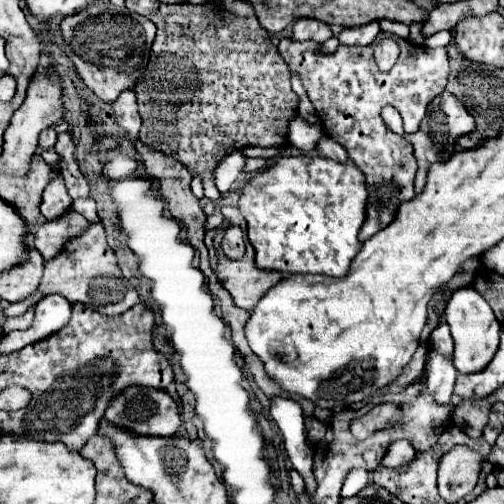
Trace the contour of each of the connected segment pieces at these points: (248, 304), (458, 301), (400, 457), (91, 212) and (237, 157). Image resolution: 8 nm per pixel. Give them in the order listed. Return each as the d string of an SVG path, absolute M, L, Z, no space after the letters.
M248 241L246 255L240 261L226 261L226 267L220 271L224 273L220 281L230 291L234 303L248 311L252 311L266 291L282 279L282 273L278 271L262 271L256 267L254 247Z
M464 287L452 293L448 305L446 305L446 323L450 325L450 333L454 339L454 367L458 369L458 373L478 373L482 371L494 357L494 353L498 351L498 343L500 343L500 331L502 325L498 323L498 319L494 317L494 311L490 309L490 305L486 303L486 299L474 291L472 287Z
M403 439L394 442L381 461L381 465L397 468L411 462L416 455L412 444Z
M92 197L77 199L74 201L74 209L84 215L90 223L100 223L100 217L96 213L96 201Z
M240 151L226 155L220 165L214 171L214 183L218 187L220 193L228 193L232 189L232 183L238 179L242 167L244 167L244 155L240 155Z

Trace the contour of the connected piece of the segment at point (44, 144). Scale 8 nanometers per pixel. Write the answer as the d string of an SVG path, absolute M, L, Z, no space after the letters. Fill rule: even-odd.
M50 127L50 129L44 129L44 131L40 133L40 143L38 143L40 151L52 149L52 147L54 147L54 143L56 143L56 131L54 131L52 127Z

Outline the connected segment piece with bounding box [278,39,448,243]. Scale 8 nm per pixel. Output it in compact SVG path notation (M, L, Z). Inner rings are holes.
M282 39L278 51L288 63L290 73L300 75L302 87L322 121L324 133L338 141L348 151L348 157L364 171L368 187L366 221L360 229L360 241L364 243L392 223L402 201L414 197L416 159L412 145L404 137L386 129L380 111L384 105L392 105L400 111L404 129L418 129L420 121L426 117L426 107L446 89L448 53L446 49L418 47L404 39L404 67L394 65L392 71L382 73L374 61L372 45L338 45L330 55L324 55L320 47L322 45L316 41L296 43L292 39Z

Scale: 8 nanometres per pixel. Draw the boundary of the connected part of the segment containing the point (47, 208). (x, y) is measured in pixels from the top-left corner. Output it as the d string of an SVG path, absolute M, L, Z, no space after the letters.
M52 179L48 183L48 187L44 189L44 199L40 205L42 215L50 221L50 219L58 219L64 213L68 213L72 209L72 197L68 195L64 181L62 179Z

